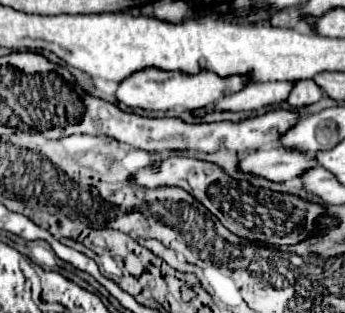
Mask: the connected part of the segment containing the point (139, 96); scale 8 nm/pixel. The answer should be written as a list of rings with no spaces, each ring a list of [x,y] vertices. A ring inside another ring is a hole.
[[[144,69],[144,73],[136,73],[136,77],[128,77],[116,89],[118,101],[128,107],[142,107],[146,111],[168,111],[168,109],[188,109],[196,111],[208,107],[224,89],[240,91],[244,81],[240,77],[228,77],[228,81],[220,81],[214,73],[198,73],[196,77],[184,77],[182,73],[160,73],[158,69]]]

